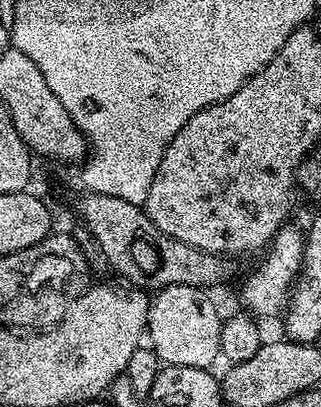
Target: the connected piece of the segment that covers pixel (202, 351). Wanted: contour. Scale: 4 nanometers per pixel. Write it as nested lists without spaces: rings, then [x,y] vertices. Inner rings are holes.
[[[170,285],[159,289],[148,305],[147,339],[156,356],[165,365],[194,366],[211,369],[220,356],[220,322],[222,312],[203,288],[188,285]]]

